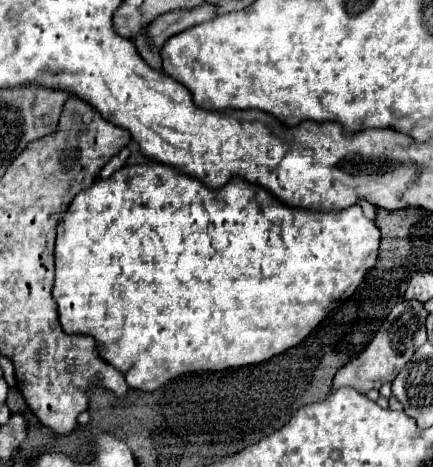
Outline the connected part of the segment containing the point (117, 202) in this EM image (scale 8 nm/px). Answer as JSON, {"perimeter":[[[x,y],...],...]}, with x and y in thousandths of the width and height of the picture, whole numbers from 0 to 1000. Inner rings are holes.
{"perimeter":[[[365,347],[286,355],[245,385],[222,385],[208,403],[189,407],[162,437],[143,475],[134,480],[129,510],[129,600],[120,634],[134,651],[139,698],[152,715],[212,715],[226,732],[231,762],[273,788],[296,827],[333,839],[356,839],[379,818],[434,801],[434,797],[508,797],[522,788],[550,788],[573,779],[600,779],[656,749],[697,732],[762,668],[762,655],[790,642],[808,617],[808,630],[827,617],[841,587],[868,565],[878,518],[878,493],[859,471],[836,458],[827,437],[794,450],[748,454],[716,445],[679,445],[647,433],[628,411],[540,377],[513,403],[480,403],[443,377],[425,377],[402,360],[383,360]]]}

